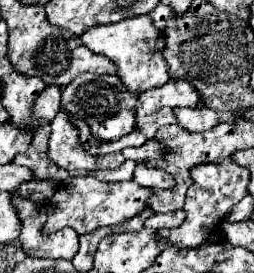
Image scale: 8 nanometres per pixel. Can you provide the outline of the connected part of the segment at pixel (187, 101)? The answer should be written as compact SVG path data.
M183 79L179 81L167 81L163 87L157 87L157 89L149 89L145 91L145 99L139 101L137 105L137 131L145 133L147 139L153 139L155 137L155 131L161 127L161 125L167 125L167 123L177 123L175 121L175 115L173 115L173 109L175 107L199 107L199 95L197 91Z

